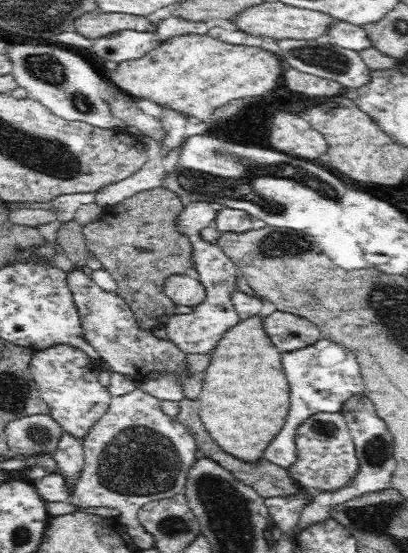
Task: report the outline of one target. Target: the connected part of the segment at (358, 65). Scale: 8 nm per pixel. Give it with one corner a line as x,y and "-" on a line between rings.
283,40
278,41
281,51
289,53
289,65
313,75
337,81
344,87
361,87
371,79
370,69
364,63
362,54
327,41
320,40

